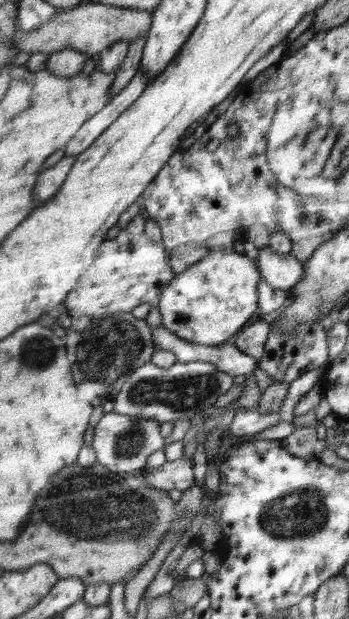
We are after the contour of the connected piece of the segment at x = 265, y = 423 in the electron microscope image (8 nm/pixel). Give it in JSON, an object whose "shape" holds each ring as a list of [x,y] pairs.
{"shape":[[[240,409],[236,412],[232,423],[228,425],[228,438],[258,434],[258,432],[277,424],[279,421],[280,412],[263,415],[257,410]]]}

